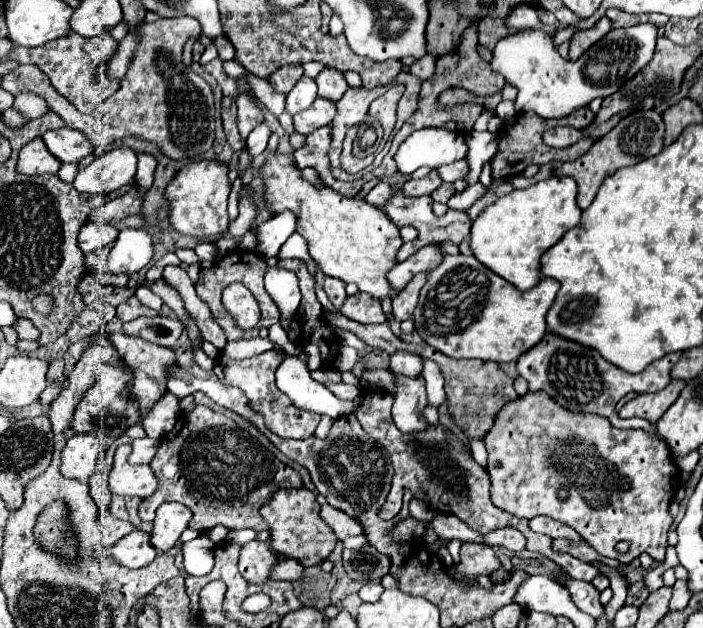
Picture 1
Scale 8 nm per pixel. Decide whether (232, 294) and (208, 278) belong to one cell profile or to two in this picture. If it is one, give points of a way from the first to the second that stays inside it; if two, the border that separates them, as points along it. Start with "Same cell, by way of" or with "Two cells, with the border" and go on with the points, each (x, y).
Two cells, with the border (229, 314), (222, 304), (222, 292), (227, 285), (234, 282), (242, 283), (251, 291), (258, 301), (261, 313)

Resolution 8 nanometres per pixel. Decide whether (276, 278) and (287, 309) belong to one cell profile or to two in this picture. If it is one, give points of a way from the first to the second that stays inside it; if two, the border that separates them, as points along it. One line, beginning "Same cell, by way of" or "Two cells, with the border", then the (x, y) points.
Same cell, by way of (283, 294)

